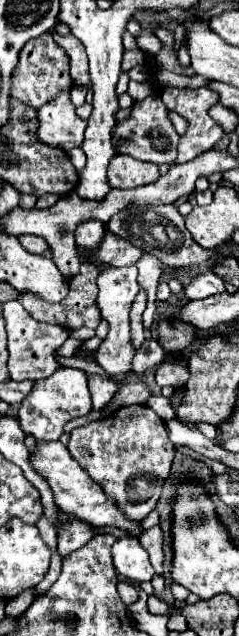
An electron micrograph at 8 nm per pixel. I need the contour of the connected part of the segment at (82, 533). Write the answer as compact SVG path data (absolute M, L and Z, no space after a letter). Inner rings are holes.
M73 521L73 523L67 523L67 525L63 527L63 531L59 531L59 535L57 535L57 537L59 537L57 547L59 547L61 557L67 557L71 551L83 547L83 545L85 545L93 535L97 535L97 533L113 534L116 538L132 537L128 532L115 527L91 529L91 527L89 527L87 523L83 523L83 521Z

